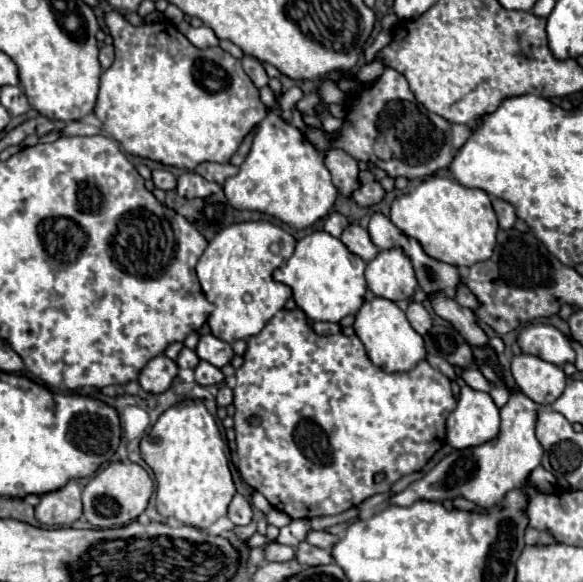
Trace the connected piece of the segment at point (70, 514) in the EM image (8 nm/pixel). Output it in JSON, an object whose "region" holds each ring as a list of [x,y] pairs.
{"region":[[[75,480],[67,482],[63,488],[55,492],[47,492],[39,498],[39,504],[35,506],[35,518],[45,526],[71,526],[75,520],[81,518],[81,488]]]}

